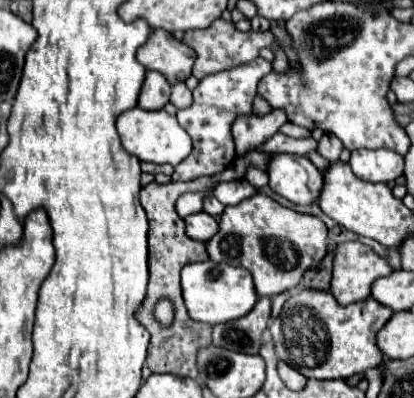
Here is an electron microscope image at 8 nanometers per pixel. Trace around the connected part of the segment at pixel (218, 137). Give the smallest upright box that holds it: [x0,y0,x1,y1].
[172,57,272,181]

